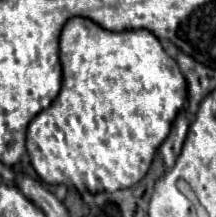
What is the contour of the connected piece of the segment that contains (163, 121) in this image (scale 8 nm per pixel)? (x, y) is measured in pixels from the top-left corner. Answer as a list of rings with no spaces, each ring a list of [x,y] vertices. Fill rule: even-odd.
[[[72,17],[66,21],[62,35],[60,35],[60,61],[62,61],[62,89],[58,93],[58,97],[54,99],[54,103],[38,113],[30,125],[28,125],[28,135],[26,135],[26,151],[30,155],[30,163],[34,167],[34,171],[38,173],[38,177],[50,185],[60,185],[64,183],[66,187],[76,187],[80,194],[96,193],[96,191],[118,191],[118,189],[128,189],[132,185],[136,185],[146,171],[150,169],[150,163],[154,159],[154,153],[158,151],[158,147],[162,145],[162,141],[168,137],[170,127],[174,117],[178,115],[178,111],[182,109],[184,101],[186,101],[186,93],[188,93],[188,85],[184,75],[178,69],[176,59],[172,59],[170,55],[164,53],[158,37],[146,29],[126,29],[126,31],[108,31],[100,25],[96,25],[94,21],[86,19],[86,17]]]

